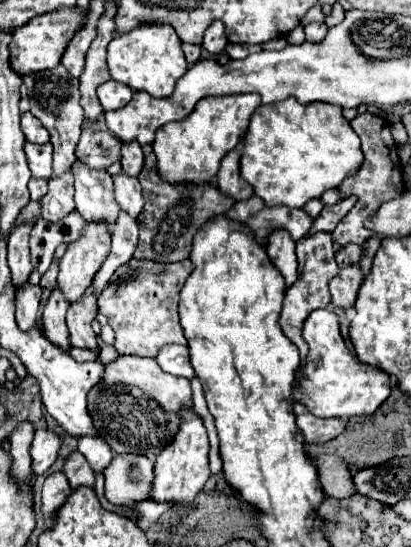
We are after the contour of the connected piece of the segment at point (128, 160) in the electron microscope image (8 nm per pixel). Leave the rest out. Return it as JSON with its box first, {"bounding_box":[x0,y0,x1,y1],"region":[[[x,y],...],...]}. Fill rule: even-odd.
{"bounding_box":[121,142,143,176],"region":[[[131,142],[131,144],[123,144],[123,158],[121,158],[121,166],[125,174],[137,176],[139,170],[143,170],[143,152],[139,142]]]}

